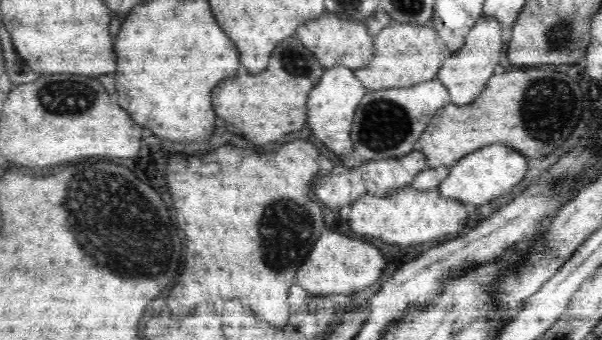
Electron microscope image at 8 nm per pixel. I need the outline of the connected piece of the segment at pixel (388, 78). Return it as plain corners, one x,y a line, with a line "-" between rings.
392,22
373,37
373,46
372,61
355,71
357,80
367,91
408,87
437,78
443,59
449,54
430,24

